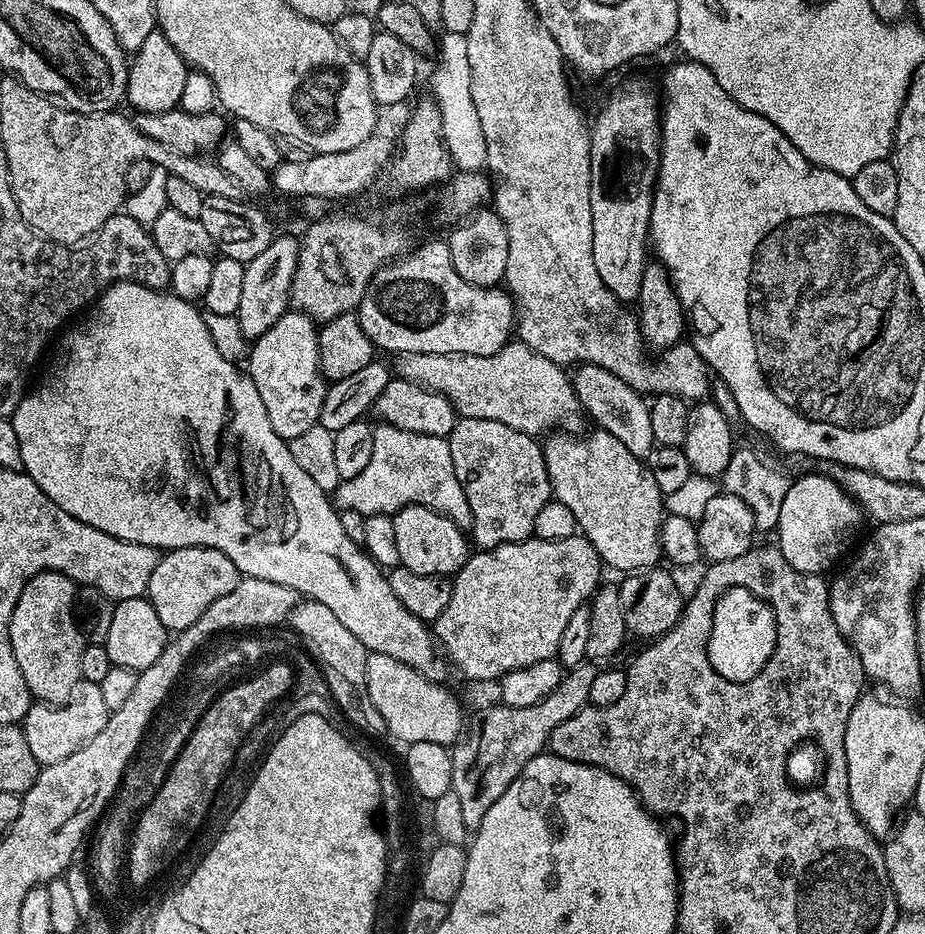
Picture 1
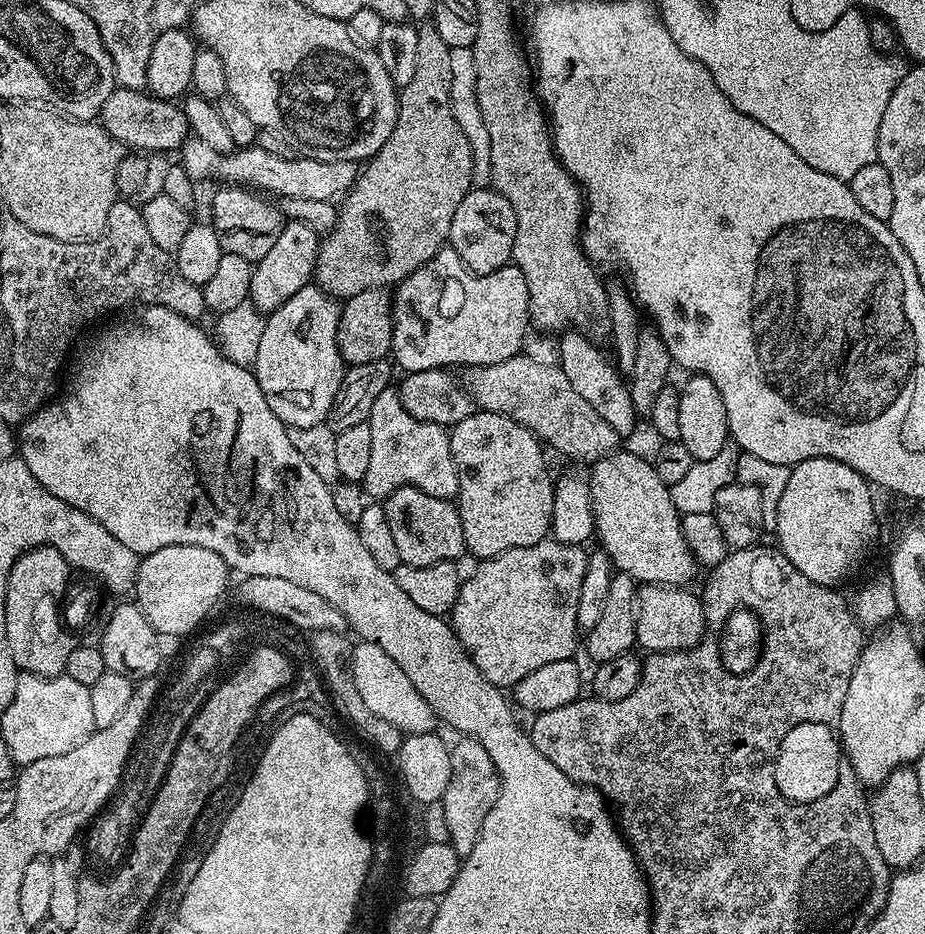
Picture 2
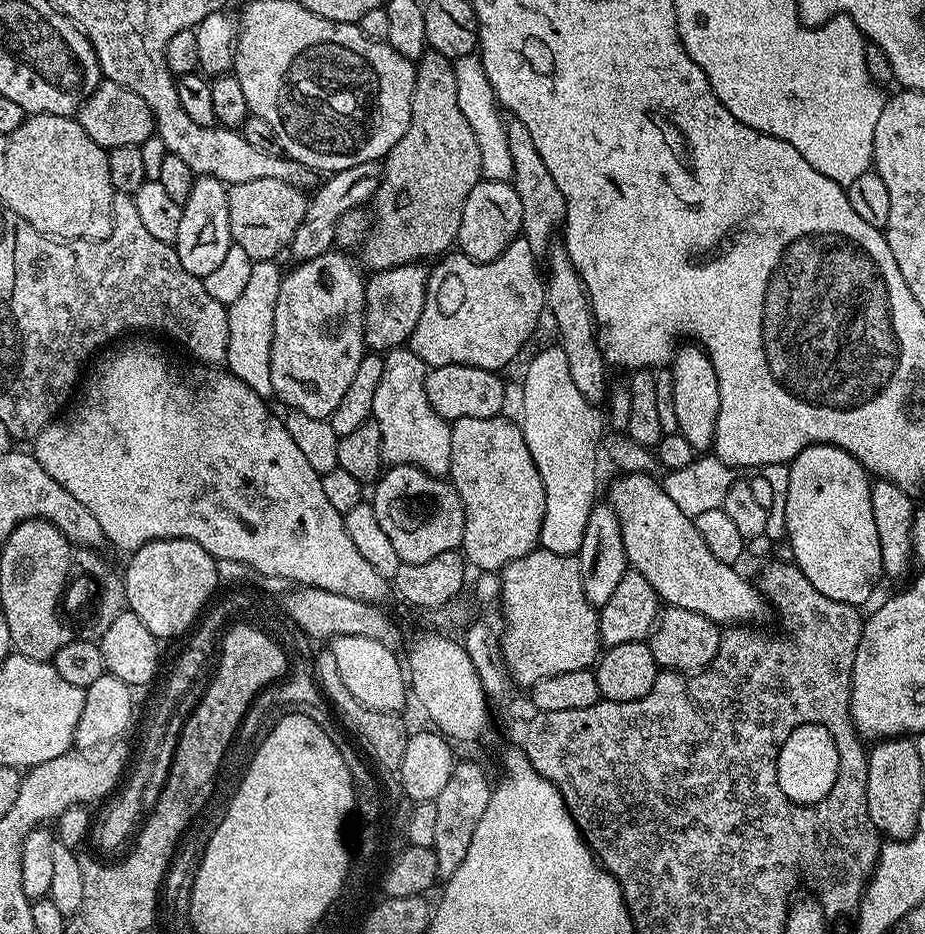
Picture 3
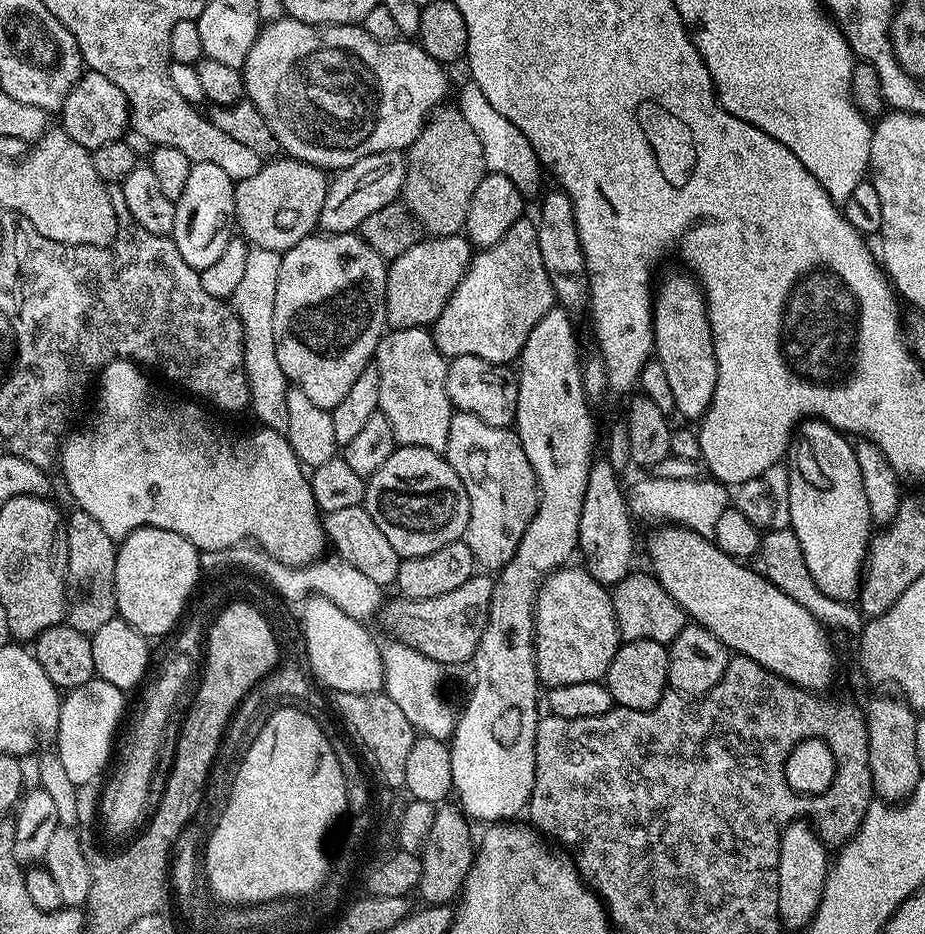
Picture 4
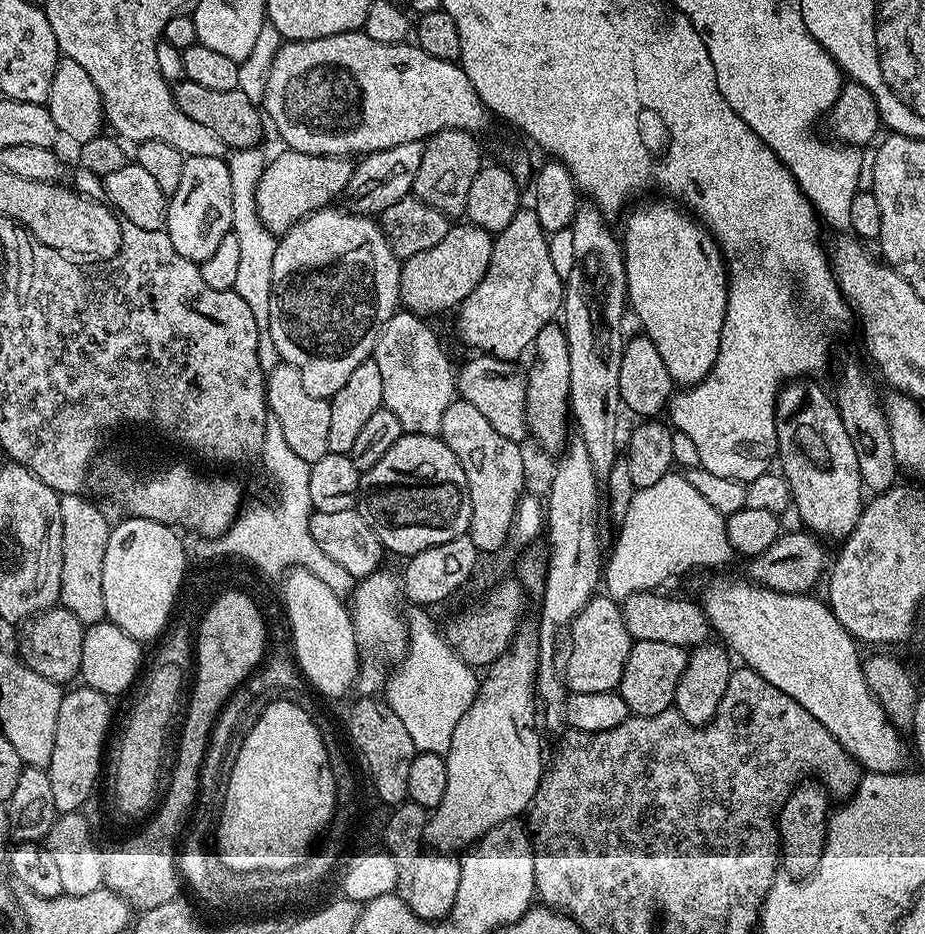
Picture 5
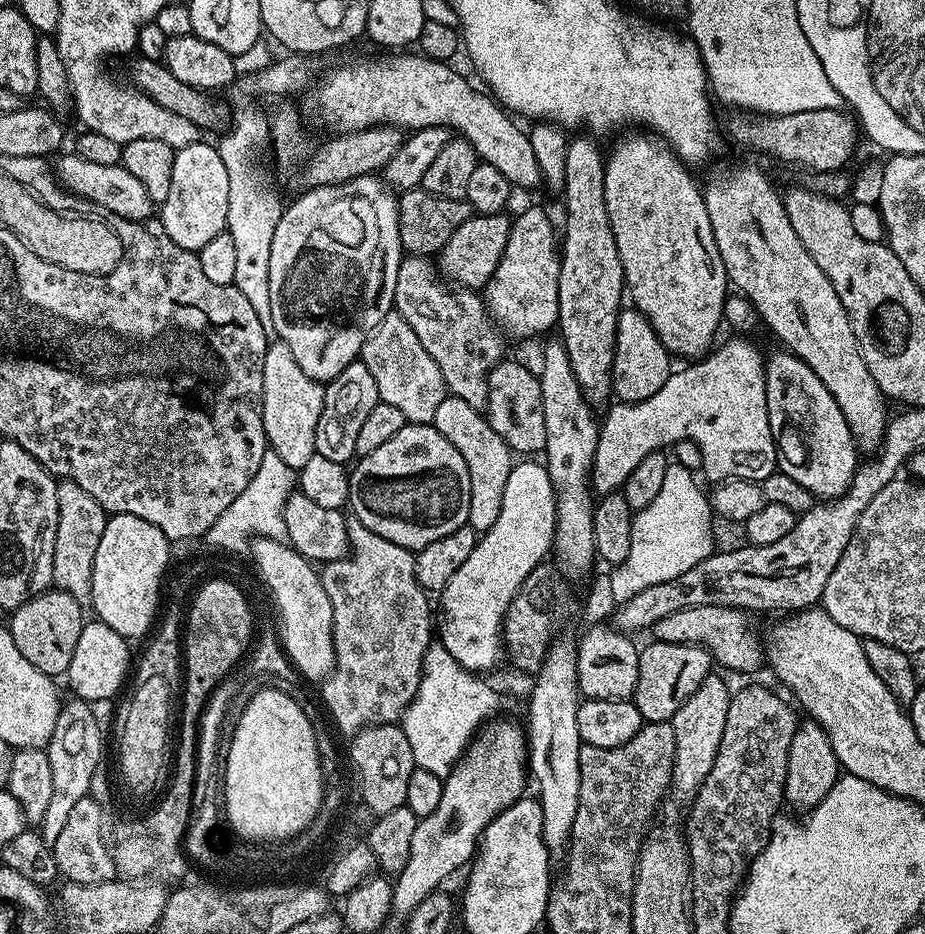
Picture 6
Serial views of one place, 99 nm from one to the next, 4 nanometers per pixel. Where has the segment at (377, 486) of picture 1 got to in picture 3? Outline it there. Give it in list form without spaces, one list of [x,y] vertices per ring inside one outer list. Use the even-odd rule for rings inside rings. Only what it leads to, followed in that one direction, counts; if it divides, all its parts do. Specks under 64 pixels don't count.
[[[401,346],[389,348],[383,353],[384,369],[382,378],[378,382],[378,390],[374,390],[374,402],[372,403],[371,419],[378,422],[378,430],[382,430],[382,458],[388,466],[397,464],[409,464],[415,468],[429,472],[432,476],[447,477],[452,471],[450,466],[450,434],[452,425],[441,418],[430,406],[424,389],[424,379],[428,377],[429,369],[414,354],[411,347]]]

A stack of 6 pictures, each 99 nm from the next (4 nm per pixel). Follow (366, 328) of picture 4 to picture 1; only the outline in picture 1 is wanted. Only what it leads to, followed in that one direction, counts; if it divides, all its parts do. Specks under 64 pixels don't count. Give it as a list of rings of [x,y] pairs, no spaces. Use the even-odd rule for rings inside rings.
[[[289,310],[254,341],[247,355],[246,371],[254,386],[258,386],[270,426],[274,426],[274,434],[286,441],[298,438],[298,434],[320,423],[328,384],[320,371],[319,338],[317,321],[305,312]]]

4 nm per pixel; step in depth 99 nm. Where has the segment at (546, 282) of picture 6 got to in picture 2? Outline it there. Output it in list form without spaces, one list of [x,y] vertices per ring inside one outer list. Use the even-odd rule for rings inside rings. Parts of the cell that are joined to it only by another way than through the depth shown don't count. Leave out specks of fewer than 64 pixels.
[[[445,246],[430,258],[414,274],[401,280],[394,288],[394,299],[390,304],[392,317],[392,351],[391,359],[404,367],[405,373],[451,369],[451,364],[460,364],[470,368],[481,368],[484,364],[506,362],[506,358],[521,355],[524,335],[530,332],[530,294],[522,270],[508,263],[490,274],[474,274],[458,258],[451,246]]]

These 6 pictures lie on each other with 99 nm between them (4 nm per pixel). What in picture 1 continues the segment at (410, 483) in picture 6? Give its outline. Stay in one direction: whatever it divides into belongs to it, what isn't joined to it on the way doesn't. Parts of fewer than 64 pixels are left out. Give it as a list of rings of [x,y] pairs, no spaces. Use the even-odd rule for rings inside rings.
[[[411,504],[392,516],[394,535],[398,545],[400,567],[414,570],[414,574],[455,577],[456,571],[468,561],[470,540],[465,529],[450,522],[448,516],[438,514],[421,504]]]

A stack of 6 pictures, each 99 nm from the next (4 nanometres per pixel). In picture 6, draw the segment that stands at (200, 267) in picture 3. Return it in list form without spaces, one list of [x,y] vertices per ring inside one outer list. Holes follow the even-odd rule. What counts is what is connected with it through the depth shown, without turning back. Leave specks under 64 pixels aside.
[[[197,142],[176,149],[170,194],[158,208],[158,219],[164,225],[166,234],[170,234],[170,238],[174,238],[178,246],[189,248],[195,253],[199,253],[200,248],[210,242],[210,238],[225,231],[229,201],[229,179],[226,176],[225,163],[219,158],[215,143],[204,143]]]

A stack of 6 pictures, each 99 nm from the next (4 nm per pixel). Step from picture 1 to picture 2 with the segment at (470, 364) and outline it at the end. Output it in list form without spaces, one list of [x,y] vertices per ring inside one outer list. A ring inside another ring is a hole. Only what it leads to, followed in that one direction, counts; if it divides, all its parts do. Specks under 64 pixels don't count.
[[[521,354],[506,358],[506,362],[484,364],[481,368],[465,367],[463,372],[463,386],[472,397],[472,403],[477,409],[514,418],[514,422],[535,432],[536,437],[551,451],[553,448],[554,451],[570,456],[574,460],[595,462],[621,447],[622,437],[616,433],[614,426],[604,421],[594,411],[594,406],[590,406],[590,402],[586,402],[586,398],[582,398],[582,394],[574,390],[574,386],[570,386],[570,378],[566,378],[566,374],[555,363],[539,364],[534,357]]]

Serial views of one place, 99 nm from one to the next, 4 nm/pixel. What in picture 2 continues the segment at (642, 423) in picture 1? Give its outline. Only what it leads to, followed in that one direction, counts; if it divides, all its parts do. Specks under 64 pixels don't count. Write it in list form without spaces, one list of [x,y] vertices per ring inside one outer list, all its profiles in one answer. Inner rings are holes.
[[[568,330],[559,337],[560,340],[560,360],[558,367],[570,378],[570,386],[590,402],[604,421],[610,422],[614,430],[622,438],[628,438],[628,435],[636,428],[636,419],[638,413],[634,402],[628,393],[628,386],[625,377],[621,376],[615,363],[611,359],[604,357],[604,352],[596,344],[591,344],[589,337],[579,330]]]

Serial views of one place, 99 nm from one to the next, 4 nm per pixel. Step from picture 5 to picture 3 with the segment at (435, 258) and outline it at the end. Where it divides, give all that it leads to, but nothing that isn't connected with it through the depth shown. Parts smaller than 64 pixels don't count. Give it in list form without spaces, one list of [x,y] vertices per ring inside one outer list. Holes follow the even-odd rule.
[[[423,263],[403,264],[372,272],[364,281],[364,343],[373,353],[383,354],[389,348],[401,347],[411,337],[422,306],[426,302],[429,269]]]

